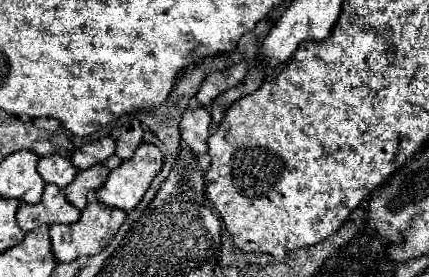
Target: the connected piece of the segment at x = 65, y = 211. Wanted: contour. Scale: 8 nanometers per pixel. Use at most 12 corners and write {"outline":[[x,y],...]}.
{"outline":[[46,184],[40,204],[20,204],[24,232],[80,218],[58,186]]}

